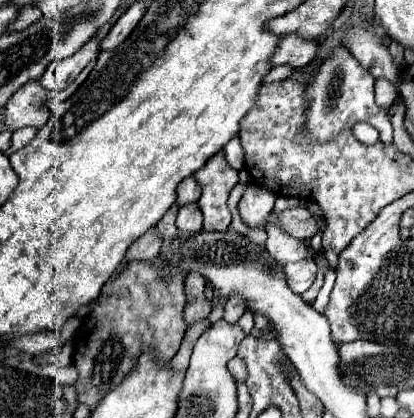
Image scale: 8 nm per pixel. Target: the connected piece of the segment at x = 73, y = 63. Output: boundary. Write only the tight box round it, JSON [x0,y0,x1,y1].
[40,38,100,90]

